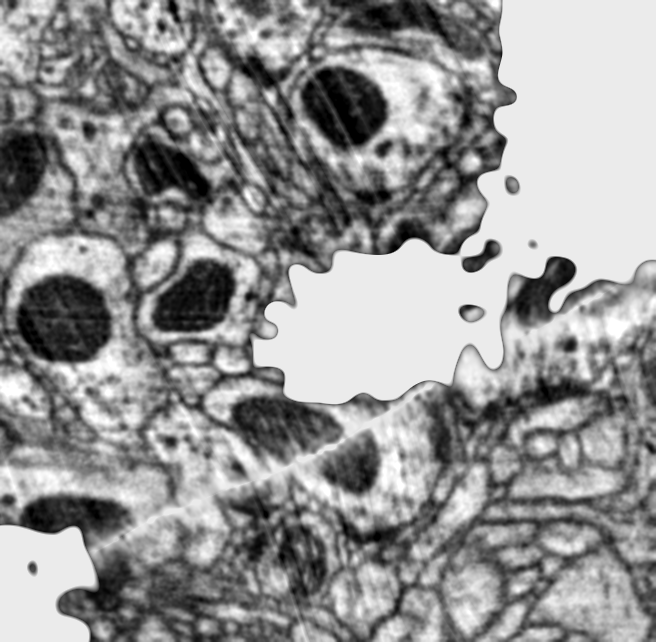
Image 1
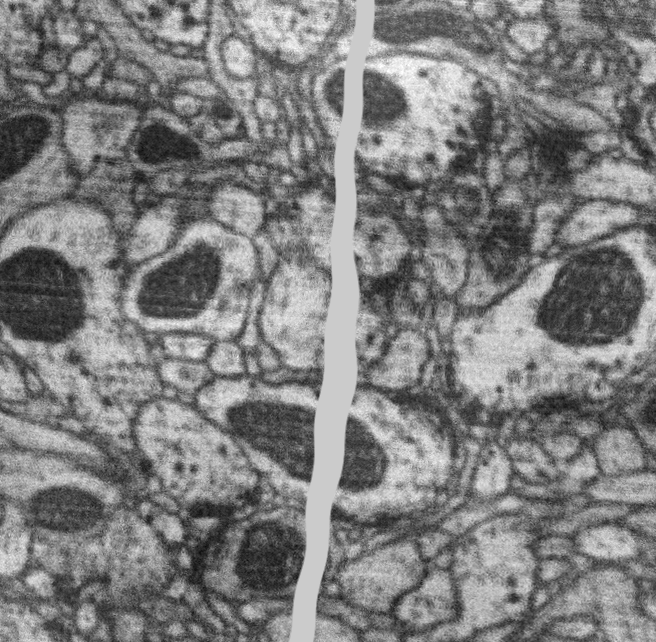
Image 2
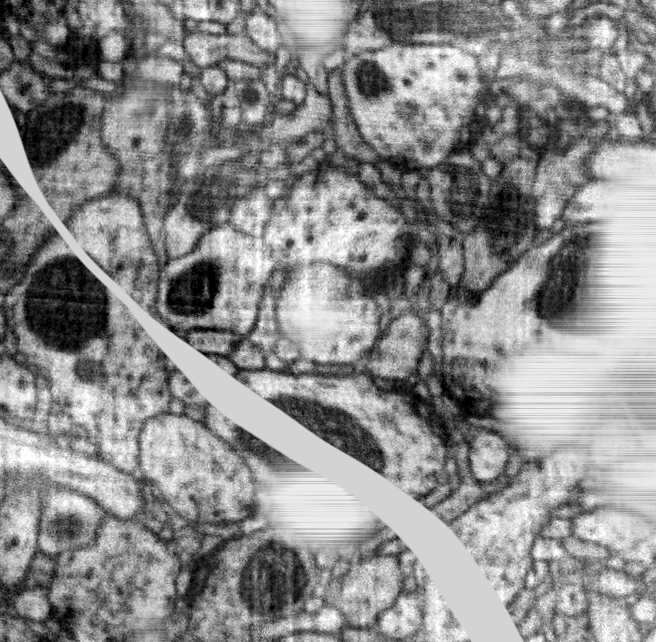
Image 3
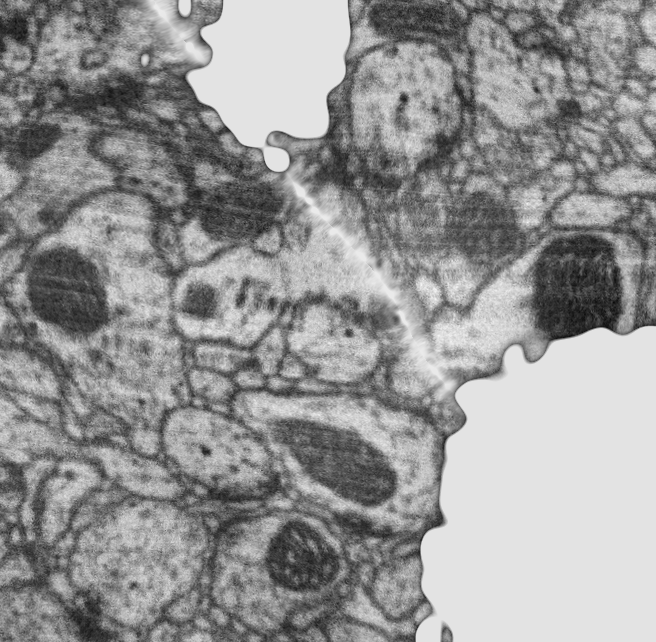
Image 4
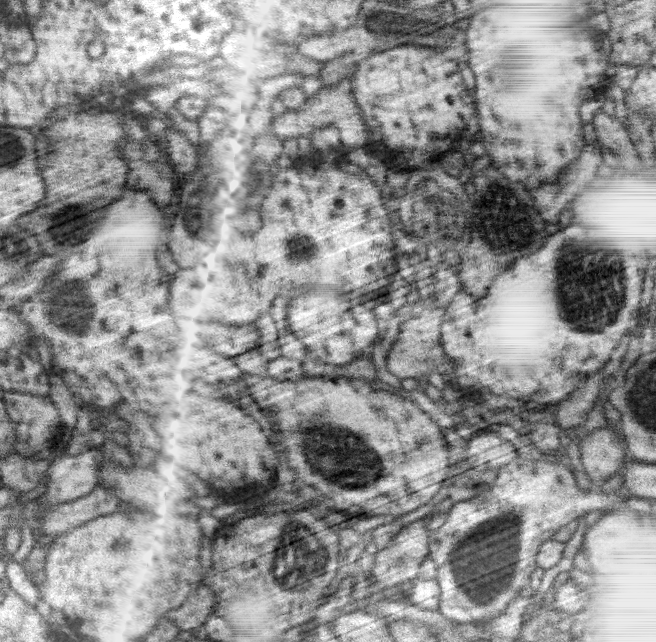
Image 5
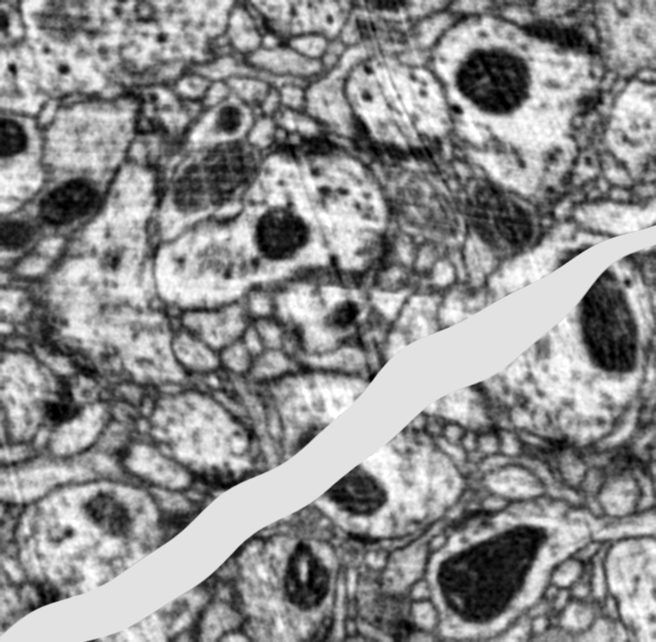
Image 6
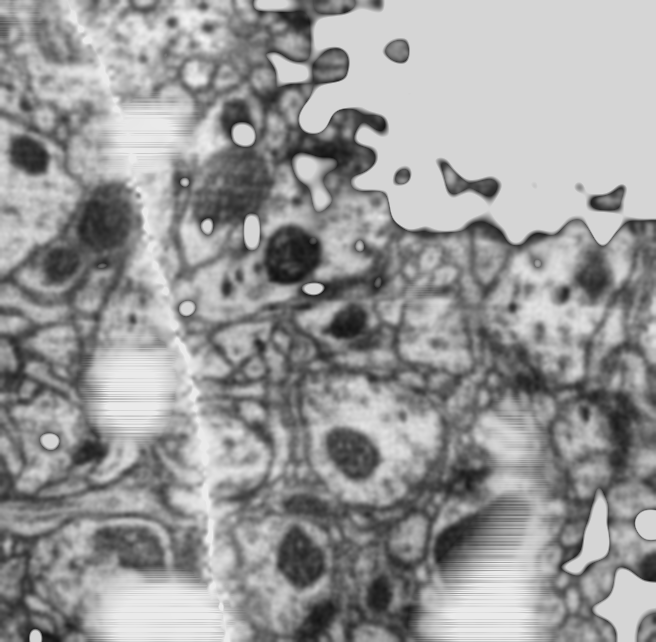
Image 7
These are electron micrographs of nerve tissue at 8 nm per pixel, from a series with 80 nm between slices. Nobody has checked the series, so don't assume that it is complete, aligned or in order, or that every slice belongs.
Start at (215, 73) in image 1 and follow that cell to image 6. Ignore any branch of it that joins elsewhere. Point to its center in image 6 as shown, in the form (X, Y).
(244, 34)

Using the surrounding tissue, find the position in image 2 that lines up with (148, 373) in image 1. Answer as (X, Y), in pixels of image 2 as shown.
(130, 363)

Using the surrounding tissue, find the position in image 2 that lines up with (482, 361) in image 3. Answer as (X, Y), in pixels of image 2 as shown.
(491, 371)

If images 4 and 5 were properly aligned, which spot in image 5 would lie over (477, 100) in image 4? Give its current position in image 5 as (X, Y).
(490, 97)

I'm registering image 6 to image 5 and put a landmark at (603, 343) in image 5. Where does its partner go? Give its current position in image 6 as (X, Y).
(630, 392)

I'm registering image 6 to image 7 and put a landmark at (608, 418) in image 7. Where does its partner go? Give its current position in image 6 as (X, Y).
(639, 463)

